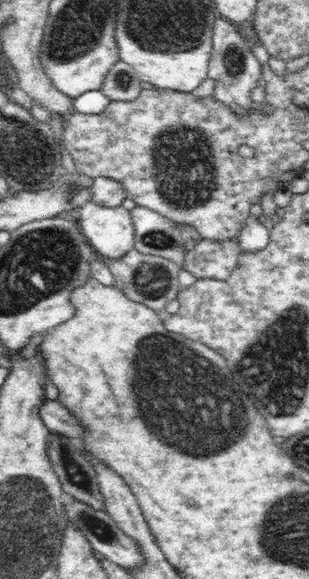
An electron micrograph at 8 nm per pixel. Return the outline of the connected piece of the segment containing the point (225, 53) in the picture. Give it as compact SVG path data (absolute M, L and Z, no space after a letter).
M217 16L213 24L212 30L212 50L208 64L208 77L215 80L216 85L213 90L213 95L217 95L217 101L225 105L225 107L234 108L237 113L241 114L249 107L253 107L251 100L251 92L253 88L258 86L257 82L261 78L261 65L253 55L251 47L252 38L247 40L239 35L239 30L236 30L237 24Z

